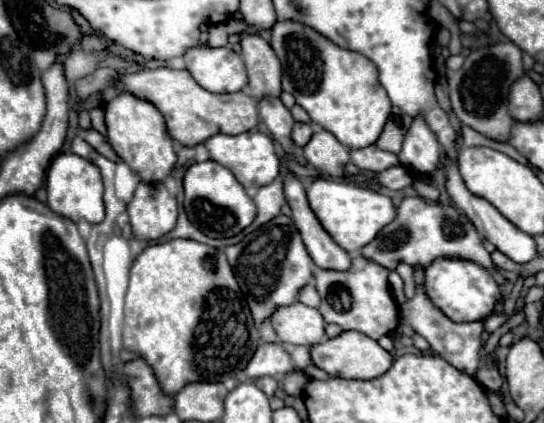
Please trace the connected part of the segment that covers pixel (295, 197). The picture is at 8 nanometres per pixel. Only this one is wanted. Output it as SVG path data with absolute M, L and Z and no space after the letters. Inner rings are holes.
M288 172L284 176L284 196L292 208L292 220L298 228L302 242L306 244L306 250L308 250L310 258L314 260L314 264L320 268L326 268L326 270L348 270L350 262L352 262L350 254L346 250L342 250L328 236L328 232L320 226L318 218L314 216L314 212L308 206L302 182L292 172Z

